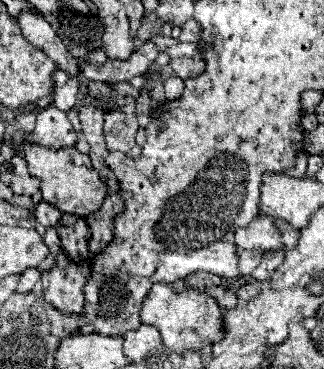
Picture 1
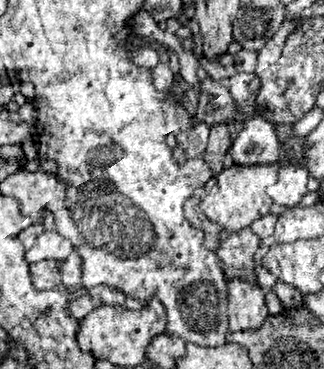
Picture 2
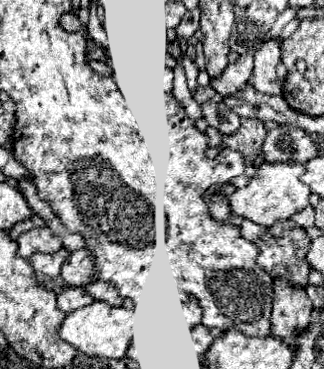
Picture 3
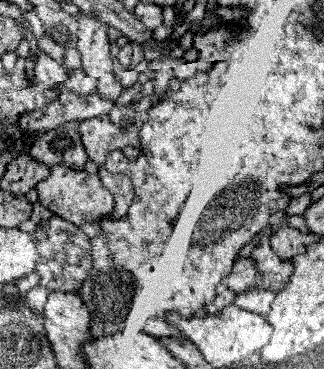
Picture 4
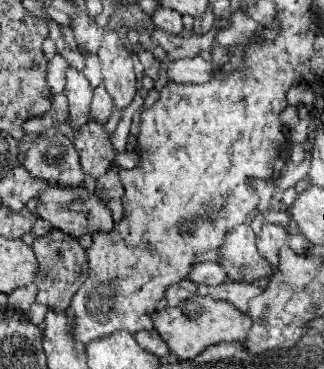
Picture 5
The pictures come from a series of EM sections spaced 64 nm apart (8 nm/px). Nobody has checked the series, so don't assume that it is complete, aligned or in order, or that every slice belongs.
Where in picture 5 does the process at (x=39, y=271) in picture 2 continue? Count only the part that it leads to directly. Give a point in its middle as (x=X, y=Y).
(x=240, y=257)

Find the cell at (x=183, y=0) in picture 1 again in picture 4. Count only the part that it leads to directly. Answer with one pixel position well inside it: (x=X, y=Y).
(x=151, y=15)

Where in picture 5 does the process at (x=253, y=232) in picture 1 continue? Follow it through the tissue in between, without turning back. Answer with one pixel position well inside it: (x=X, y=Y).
(x=271, y=239)

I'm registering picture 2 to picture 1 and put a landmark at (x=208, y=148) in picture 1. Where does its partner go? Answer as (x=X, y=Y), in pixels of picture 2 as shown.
(x=128, y=139)

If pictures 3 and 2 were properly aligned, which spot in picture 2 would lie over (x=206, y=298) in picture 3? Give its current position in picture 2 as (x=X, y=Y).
(x=172, y=309)

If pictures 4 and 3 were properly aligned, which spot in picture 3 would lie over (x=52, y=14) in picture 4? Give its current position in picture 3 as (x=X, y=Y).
(x=254, y=18)

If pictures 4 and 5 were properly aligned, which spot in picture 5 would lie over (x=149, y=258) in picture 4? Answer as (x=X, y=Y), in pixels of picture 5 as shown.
(x=143, y=263)

